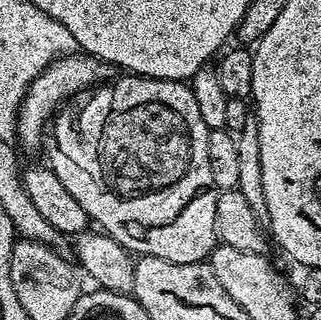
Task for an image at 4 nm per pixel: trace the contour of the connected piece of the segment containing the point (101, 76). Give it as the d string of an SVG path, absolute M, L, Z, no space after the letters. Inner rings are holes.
M85 52L63 54L55 62L47 64L34 79L33 84L26 89L25 96L22 97L22 107L18 110L17 141L19 143L22 141L26 146L36 145L41 140L42 133L45 130L47 133L48 123L55 113L54 102L68 97L69 94L76 93L77 90L82 90L81 92L89 91L91 88L113 79L115 74L115 67L111 66L109 62L99 62L98 59L91 58Z

